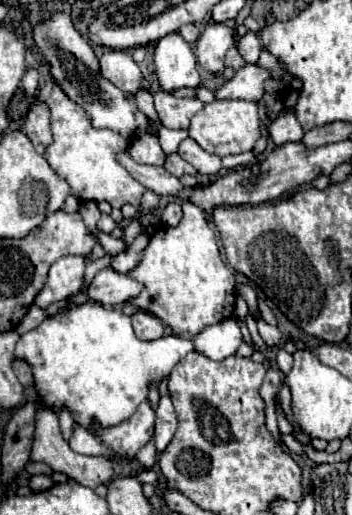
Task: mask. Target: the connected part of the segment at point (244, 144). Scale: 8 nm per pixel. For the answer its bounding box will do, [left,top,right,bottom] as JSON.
[190,100,260,156]

